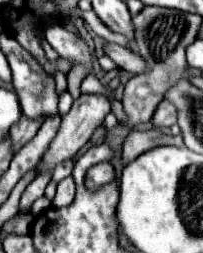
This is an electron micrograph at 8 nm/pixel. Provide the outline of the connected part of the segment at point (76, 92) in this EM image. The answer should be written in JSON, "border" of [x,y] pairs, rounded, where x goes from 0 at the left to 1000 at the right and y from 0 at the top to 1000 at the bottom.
{"border":[[[404,253],[369,257],[330,292],[330,356],[365,395],[399,375],[394,336],[429,292],[429,277]]]}

